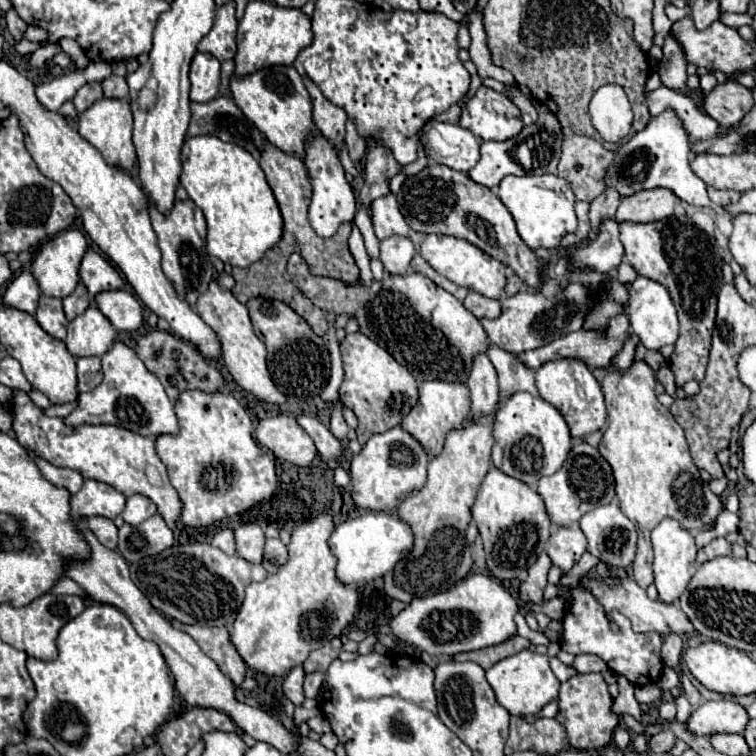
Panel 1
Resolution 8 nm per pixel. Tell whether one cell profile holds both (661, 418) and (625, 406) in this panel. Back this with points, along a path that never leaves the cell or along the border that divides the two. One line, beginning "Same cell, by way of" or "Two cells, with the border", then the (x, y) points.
Same cell, by way of (644, 415)

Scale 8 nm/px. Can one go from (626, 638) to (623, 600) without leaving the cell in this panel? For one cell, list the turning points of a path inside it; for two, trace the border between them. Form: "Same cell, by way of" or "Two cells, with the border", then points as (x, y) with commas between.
Two cells, with the border (611, 612), (612, 610), (619, 610), (625, 617), (628, 617), (633, 631), (637, 633), (657, 632), (663, 636)

